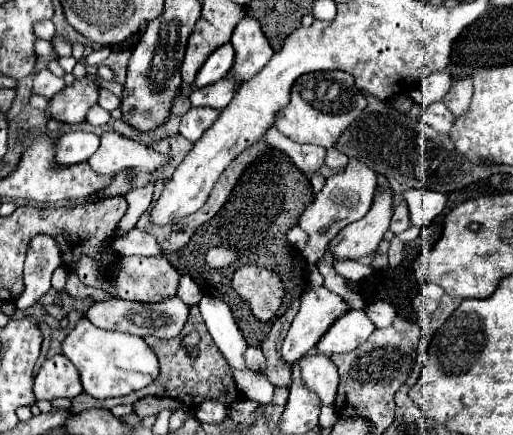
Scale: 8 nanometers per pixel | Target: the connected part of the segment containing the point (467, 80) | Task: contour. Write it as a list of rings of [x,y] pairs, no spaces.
[[[464,77],[450,87],[450,93],[446,93],[446,99],[442,99],[442,103],[458,117],[466,113],[466,109],[470,107],[470,99],[472,99],[472,77]]]

